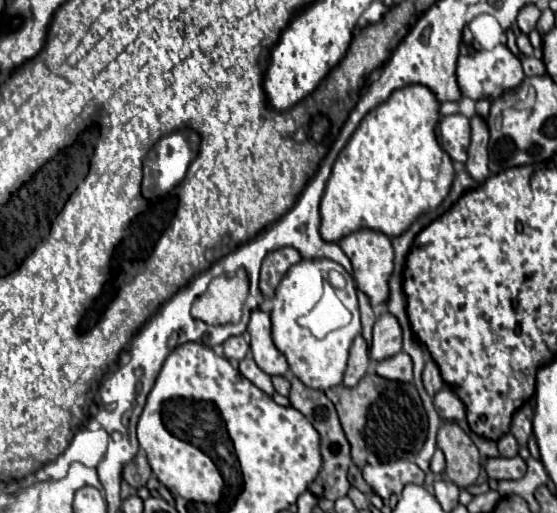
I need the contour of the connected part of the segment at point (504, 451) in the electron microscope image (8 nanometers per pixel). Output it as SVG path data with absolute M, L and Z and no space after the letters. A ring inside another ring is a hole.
M507 432L507 434L503 434L499 440L497 440L497 448L499 448L499 454L503 456L503 458L513 458L515 454L517 454L517 440L515 440L515 436L511 436L511 432Z

